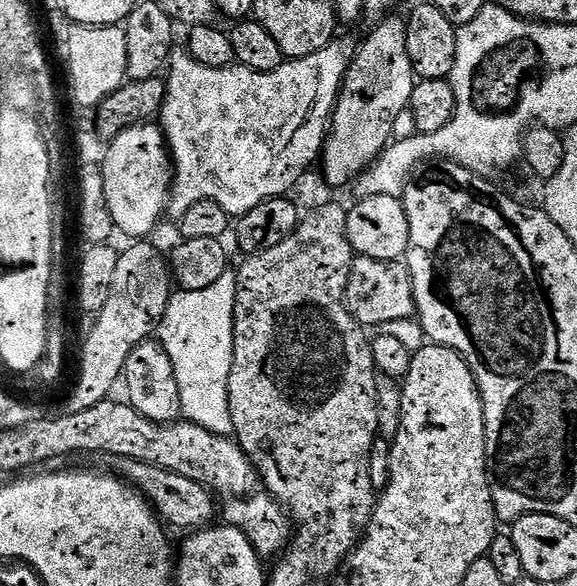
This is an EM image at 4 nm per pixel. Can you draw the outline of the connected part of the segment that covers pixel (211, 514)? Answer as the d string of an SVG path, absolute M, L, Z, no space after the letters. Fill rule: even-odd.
M112 458L110 464L111 473L117 478L123 478L129 486L136 487L137 491L151 502L153 509L169 527L177 526L178 529L184 530L183 532L193 532L210 527L217 521L217 499L213 491L198 484L198 480L190 480L190 476L178 476L178 472L151 466L150 463L142 462L138 458Z

